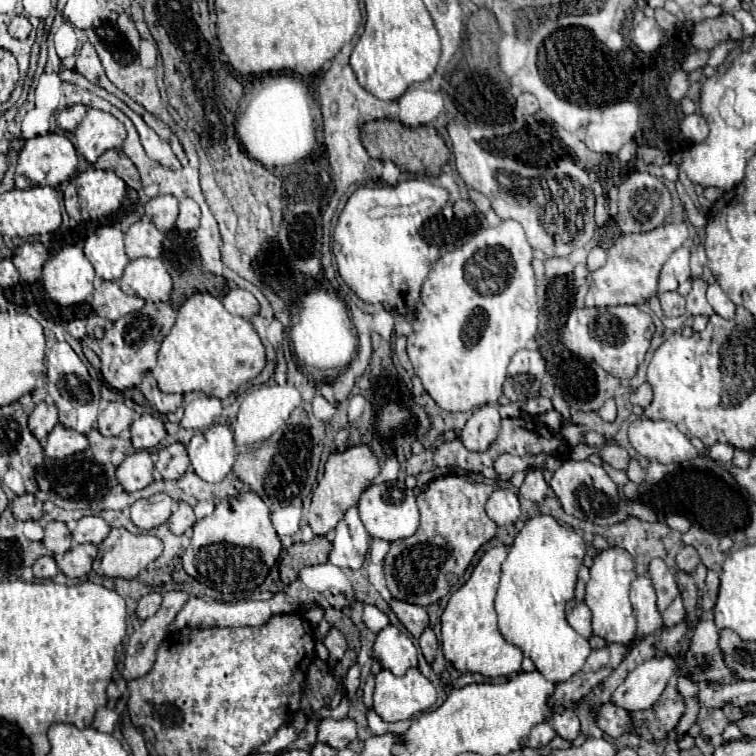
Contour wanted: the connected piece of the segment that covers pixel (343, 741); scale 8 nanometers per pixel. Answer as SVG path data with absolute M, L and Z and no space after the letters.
M325 718L319 726L319 734L317 740L329 744L331 748L345 748L349 742L353 742L357 738L357 724L351 718L343 718L343 720L333 720L333 718Z

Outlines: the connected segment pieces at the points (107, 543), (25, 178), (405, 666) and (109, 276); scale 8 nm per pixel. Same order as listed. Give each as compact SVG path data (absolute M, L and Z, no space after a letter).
M111 528L107 538L97 546L97 574L107 578L135 578L141 570L147 568L149 562L157 560L163 552L163 542L153 534L131 534L125 528Z
M45 134L25 142L19 154L19 164L15 170L15 186L17 188L33 188L33 186L59 186L67 182L77 172L77 150L71 140L63 134Z
M387 626L377 634L373 650L375 658L381 660L381 666L395 676L403 676L409 668L417 668L417 648L411 636L395 626Z
M103 226L91 234L82 247L83 256L93 264L95 274L103 280L119 280L129 258L123 248L123 232L115 226Z

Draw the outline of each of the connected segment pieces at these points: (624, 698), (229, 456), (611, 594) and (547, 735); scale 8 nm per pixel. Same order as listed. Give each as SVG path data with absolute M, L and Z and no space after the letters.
M669 654L653 656L639 664L633 672L629 672L629 676L611 694L609 702L629 712L647 710L657 702L673 674L675 674L673 656Z
M213 424L191 438L187 452L197 476L205 482L221 482L235 462L233 434L227 424Z
M607 548L593 558L591 578L585 586L585 604L593 616L593 632L607 642L629 642L635 636L635 616L629 602L629 586L635 580L635 560L623 548Z
M537 724L535 728L531 728L531 736L529 736L529 742L527 746L529 748L543 748L547 746L551 740L555 738L555 730L551 728L551 724Z

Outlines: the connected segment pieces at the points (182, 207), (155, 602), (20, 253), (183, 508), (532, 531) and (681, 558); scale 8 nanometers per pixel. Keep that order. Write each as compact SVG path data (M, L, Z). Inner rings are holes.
M185 198L179 202L179 218L177 218L177 228L179 230L197 230L199 228L199 218L201 218L201 210L199 206L191 200Z
M151 592L151 594L143 596L143 598L139 600L139 606L137 606L137 616L139 616L141 620L153 616L153 614L159 610L161 600L163 600L163 598L161 598L159 592Z
M40 242L25 243L13 252L13 264L25 282L37 281L49 256L48 250Z
M179 502L179 504L175 506L175 510L173 510L173 514L169 516L167 524L169 524L169 530L171 530L173 534L177 534L177 536L189 532L189 530L193 528L193 524L195 524L193 508L191 508L187 502Z
M541 514L541 516L533 516L525 522L525 528L521 528L519 534L515 536L503 562L501 582L499 582L499 590L497 590L497 598L495 598L495 610L499 616L499 632L503 634L503 638L507 642L521 648L523 656L529 656L533 660L535 668L539 672L543 672L543 676L551 682L569 680L575 672L579 672L579 668L583 668L583 664L591 652L589 642L583 640L583 636L579 636L565 618L565 604L573 596L575 588L571 588L571 580L555 580L555 578L577 578L577 570L579 570L579 566L583 566L583 556L585 556L583 538L575 530L561 526L553 516ZM543 580L547 580L547 584L551 580L555 580L555 584L547 586L547 596L535 596L535 600L539 600L539 604L535 604L535 608L527 608L527 604L531 604L531 596L519 596L519 592L543 592Z
M683 546L681 552L677 554L677 568L681 572L687 572L687 574L693 574L695 568L699 564L699 554L693 546Z

